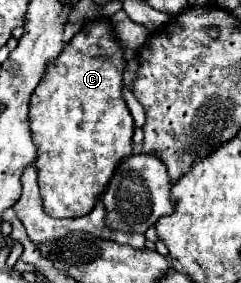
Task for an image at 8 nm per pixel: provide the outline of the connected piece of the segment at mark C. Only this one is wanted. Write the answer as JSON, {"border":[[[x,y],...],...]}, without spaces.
{"border":[[[97,20],[81,28],[63,52],[47,64],[47,72],[31,96],[29,118],[33,140],[37,144],[37,172],[45,210],[55,218],[75,218],[87,214],[103,194],[107,180],[113,176],[119,160],[133,154],[133,118],[123,100],[125,46],[115,36],[107,20]]]}

